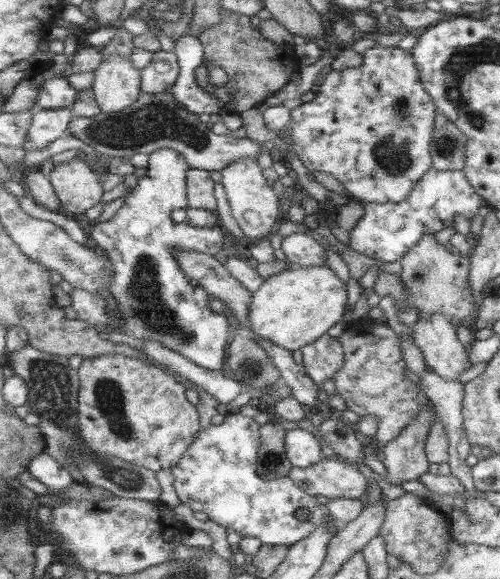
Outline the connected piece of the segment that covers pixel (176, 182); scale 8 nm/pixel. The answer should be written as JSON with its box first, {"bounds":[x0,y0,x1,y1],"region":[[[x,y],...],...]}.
{"bounds":[90,149,229,371],"region":[[[157,149],[149,155],[147,168],[139,175],[137,188],[125,195],[121,209],[109,220],[93,225],[90,237],[105,251],[116,271],[108,291],[113,295],[123,324],[120,333],[140,340],[157,340],[170,350],[188,357],[201,367],[219,371],[228,359],[229,321],[209,307],[213,298],[199,284],[189,279],[176,255],[179,252],[201,252],[217,255],[225,247],[221,225],[195,227],[171,219],[173,209],[186,210],[187,177],[192,167],[176,149]]]}

